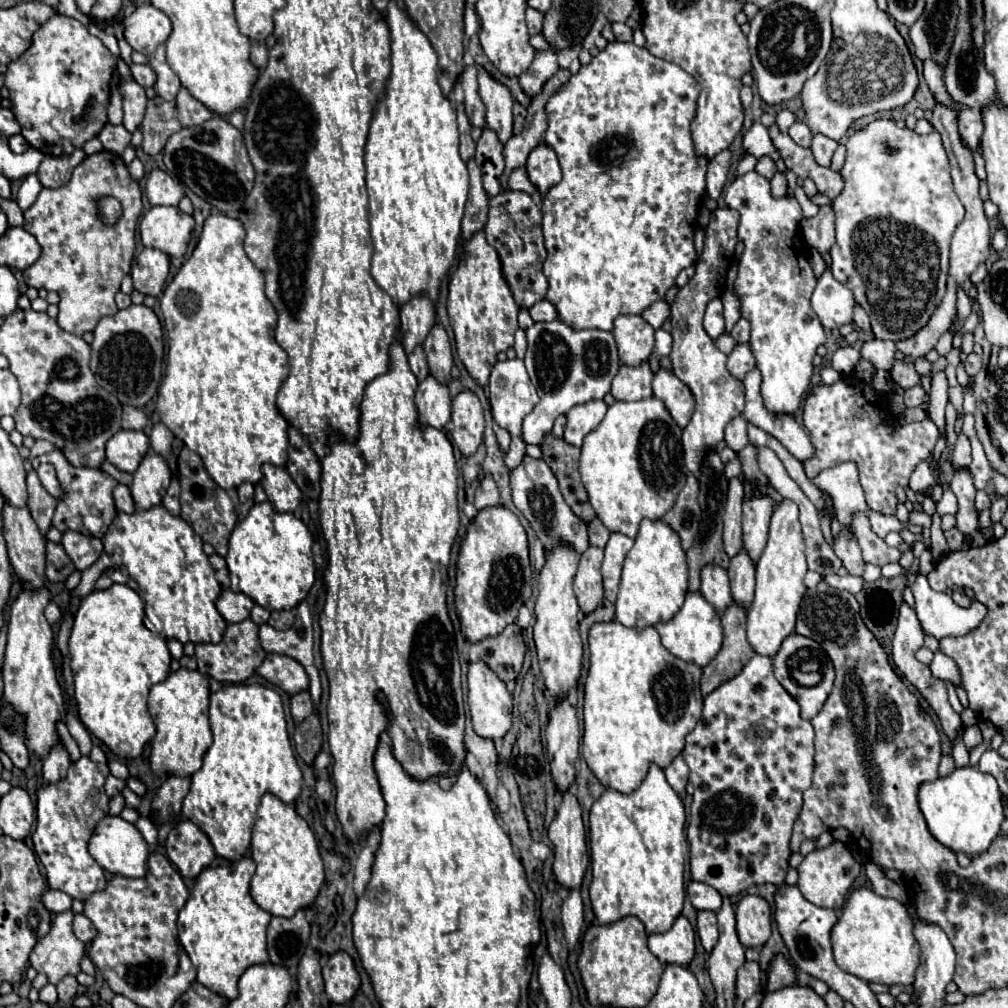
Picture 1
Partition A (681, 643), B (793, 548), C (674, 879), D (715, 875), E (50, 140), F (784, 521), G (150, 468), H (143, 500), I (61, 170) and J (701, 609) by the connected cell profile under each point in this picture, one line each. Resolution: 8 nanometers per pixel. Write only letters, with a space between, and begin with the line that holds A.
A J
B F
C
D
E
G H
I

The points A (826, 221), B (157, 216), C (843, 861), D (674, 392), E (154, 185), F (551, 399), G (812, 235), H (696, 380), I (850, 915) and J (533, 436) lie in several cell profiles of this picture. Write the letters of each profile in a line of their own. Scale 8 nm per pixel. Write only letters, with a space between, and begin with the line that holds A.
A G
B
C
D
E
F J
H
I

